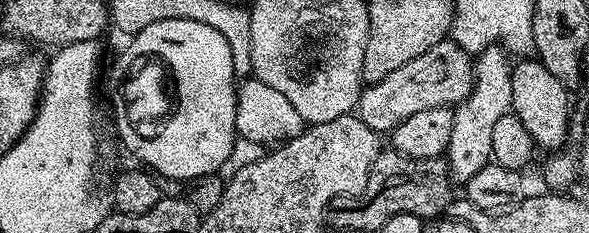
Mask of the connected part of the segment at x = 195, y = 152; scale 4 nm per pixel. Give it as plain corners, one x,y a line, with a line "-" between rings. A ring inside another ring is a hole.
168,19
167,21
155,21
155,25
147,25
147,29
138,31
132,36
131,41
133,51
157,51
160,55
165,55
167,65
173,74
171,82
181,83
181,92
179,92
181,111
177,111
177,119
173,119
173,123
169,123
169,127
161,131
158,139
153,139
153,143
139,145
136,154
146,163
142,164
152,169
158,176
167,179
194,179
220,172
223,161
227,161
227,156
231,153
233,142
239,136
233,58
231,49
223,35
219,33
219,29
211,25
203,25
203,21

